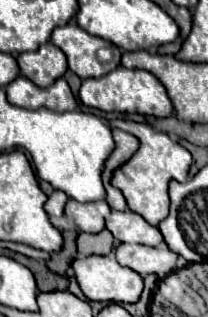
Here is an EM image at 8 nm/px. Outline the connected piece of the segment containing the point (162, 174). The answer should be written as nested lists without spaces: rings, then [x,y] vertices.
[[[112,120],[110,124],[128,134],[136,134],[136,138],[140,140],[140,148],[136,150],[136,154],[128,162],[124,162],[124,166],[120,166],[116,174],[112,174],[110,184],[124,194],[126,204],[132,212],[140,214],[148,224],[158,226],[168,216],[168,182],[184,182],[188,178],[192,156],[178,142],[170,140],[168,134],[158,132],[148,124],[138,124],[130,120]]]

